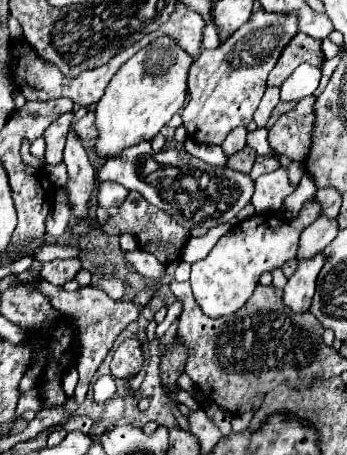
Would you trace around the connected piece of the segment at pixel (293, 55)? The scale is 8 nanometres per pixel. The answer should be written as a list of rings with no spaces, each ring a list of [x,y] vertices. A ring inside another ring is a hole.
[[[297,33],[291,43],[285,47],[285,51],[281,53],[277,65],[273,67],[273,71],[269,73],[267,79],[267,87],[281,87],[283,81],[301,65],[301,63],[309,63],[309,65],[317,65],[321,67],[325,61],[323,57],[323,49],[321,43],[317,39],[311,39],[305,33]]]

